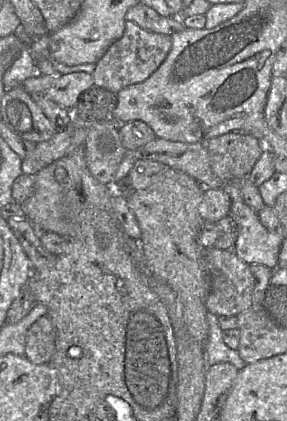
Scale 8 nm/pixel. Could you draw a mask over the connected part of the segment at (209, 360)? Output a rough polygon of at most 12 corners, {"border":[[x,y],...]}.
{"border":[[207,313],[207,366],[227,362],[241,371],[247,363],[228,347],[218,316]]}

